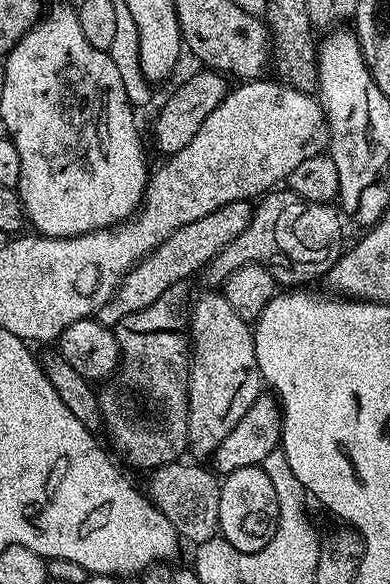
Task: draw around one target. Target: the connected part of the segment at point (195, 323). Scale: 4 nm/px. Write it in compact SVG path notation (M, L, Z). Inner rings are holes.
M221 291L206 292L194 300L190 308L190 393L188 394L188 452L191 457L210 458L224 438L232 433L236 422L248 413L248 408L264 392L264 381L256 362L256 346L251 325L232 306Z

